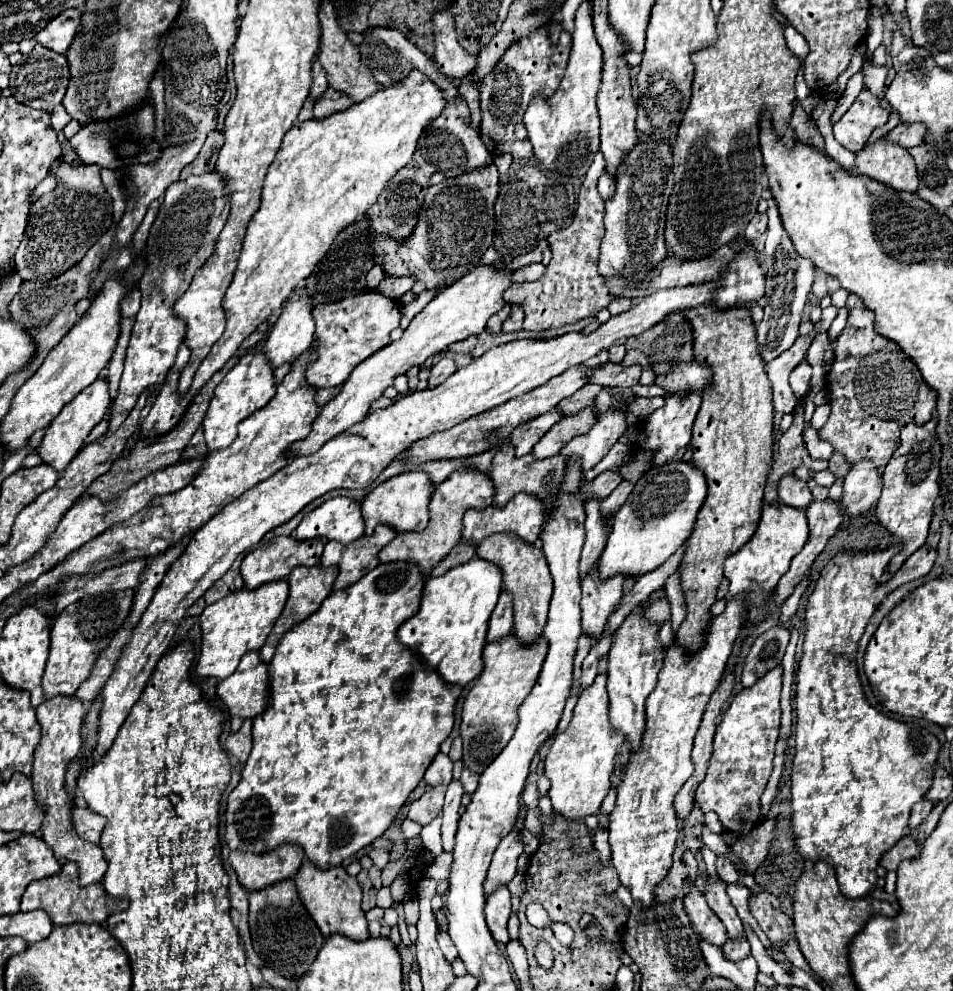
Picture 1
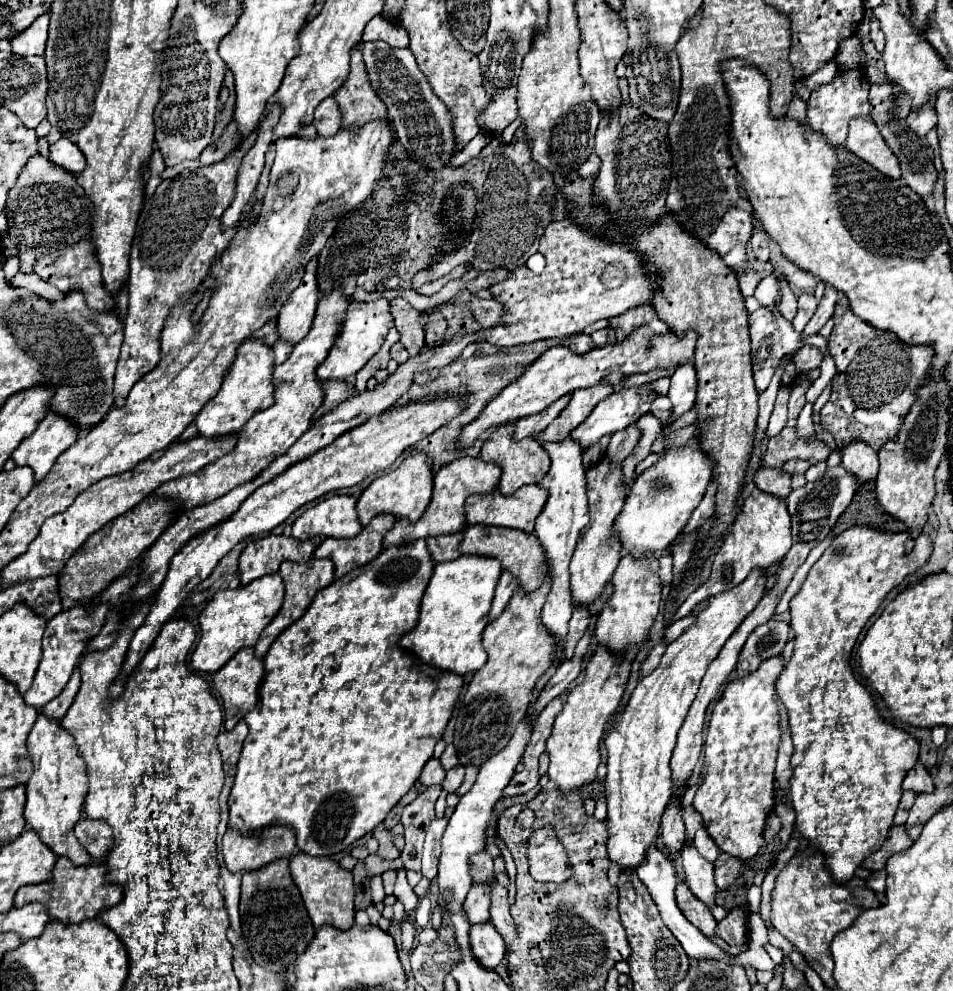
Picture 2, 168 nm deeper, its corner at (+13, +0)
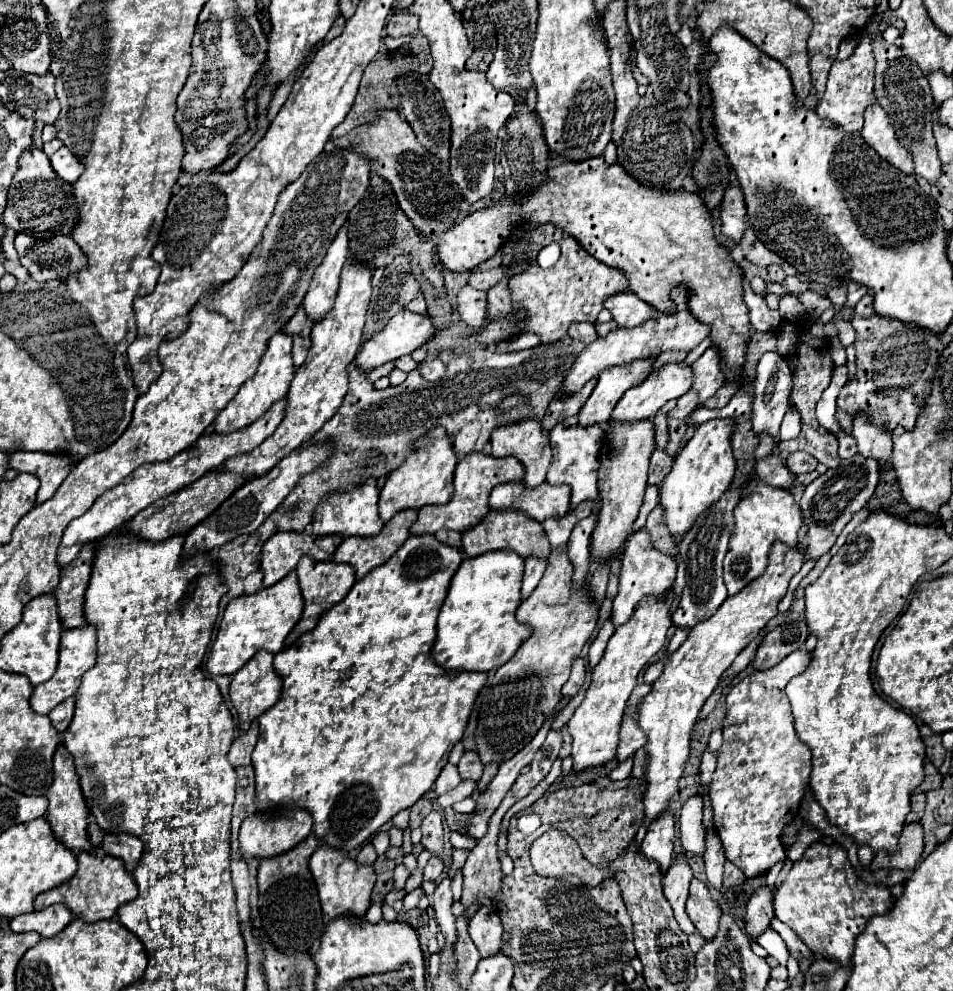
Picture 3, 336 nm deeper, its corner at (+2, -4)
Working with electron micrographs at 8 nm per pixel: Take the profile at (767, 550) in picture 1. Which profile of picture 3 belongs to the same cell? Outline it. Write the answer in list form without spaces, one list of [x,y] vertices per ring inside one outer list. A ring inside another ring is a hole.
[[[758,483],[752,493],[742,497],[734,507],[734,531],[730,537],[728,553],[724,557],[724,583],[728,587],[728,595],[738,593],[764,573],[768,551],[776,539],[788,545],[796,545],[798,529],[802,523],[801,509],[788,489]]]

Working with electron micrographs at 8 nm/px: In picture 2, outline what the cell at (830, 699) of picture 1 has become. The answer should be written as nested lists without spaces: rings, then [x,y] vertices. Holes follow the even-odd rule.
[[[869,527],[847,529],[833,539],[829,549],[811,567],[801,591],[791,599],[795,651],[777,679],[777,693],[789,711],[795,747],[791,755],[793,777],[789,781],[789,797],[795,809],[795,831],[811,845],[819,847],[817,851],[825,857],[825,867],[837,883],[847,883],[861,861],[885,843],[903,795],[903,777],[913,769],[919,757],[919,743],[907,731],[879,719],[871,693],[859,685],[849,667],[851,649],[867,619],[877,611],[885,595],[909,573],[923,567],[931,555],[933,547],[927,535],[917,537],[911,555],[905,555],[903,543],[907,537],[907,533],[881,533]]]

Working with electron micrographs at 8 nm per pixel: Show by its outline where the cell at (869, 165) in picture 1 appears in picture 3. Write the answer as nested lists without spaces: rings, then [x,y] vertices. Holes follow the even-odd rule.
[[[878,103],[868,105],[868,109],[864,111],[864,127],[860,133],[862,133],[864,141],[872,149],[876,149],[876,153],[882,159],[886,159],[890,165],[904,171],[906,175],[912,173],[912,169],[914,169],[912,155],[908,153],[908,149],[904,149],[900,145],[896,131],[890,125],[888,113],[884,113],[884,109],[880,109]]]

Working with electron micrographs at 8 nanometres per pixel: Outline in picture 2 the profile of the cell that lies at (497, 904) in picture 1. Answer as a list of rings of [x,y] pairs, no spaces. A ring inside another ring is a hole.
[[[487,921],[485,925],[471,925],[469,937],[471,937],[473,955],[481,961],[483,967],[495,969],[503,961],[505,943],[501,933],[497,933],[491,921]]]

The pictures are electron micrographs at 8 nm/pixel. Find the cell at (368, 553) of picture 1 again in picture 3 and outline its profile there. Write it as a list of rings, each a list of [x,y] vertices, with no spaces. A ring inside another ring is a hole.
[[[404,509],[374,537],[346,537],[336,549],[334,561],[352,565],[356,569],[356,579],[362,579],[368,571],[386,563],[400,549],[400,545],[410,537],[410,527],[416,517],[416,509]]]

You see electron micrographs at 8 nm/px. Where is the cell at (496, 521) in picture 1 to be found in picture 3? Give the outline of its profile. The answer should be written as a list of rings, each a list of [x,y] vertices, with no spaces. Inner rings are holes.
[[[512,481],[492,489],[490,509],[520,509],[542,523],[548,517],[562,517],[570,511],[570,493],[568,485],[542,483],[530,489],[522,481]]]

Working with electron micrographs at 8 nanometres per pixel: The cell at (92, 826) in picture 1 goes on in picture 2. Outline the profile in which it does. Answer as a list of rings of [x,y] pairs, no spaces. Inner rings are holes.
[[[81,819],[75,825],[75,837],[89,851],[89,855],[93,859],[105,857],[105,853],[113,845],[109,825],[105,821],[99,821],[99,819]]]

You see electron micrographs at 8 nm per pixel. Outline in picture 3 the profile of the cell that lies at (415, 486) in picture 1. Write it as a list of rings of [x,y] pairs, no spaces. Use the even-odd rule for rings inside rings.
[[[434,427],[428,433],[420,435],[414,441],[412,453],[408,453],[408,461],[394,469],[382,491],[380,491],[380,517],[382,521],[388,521],[394,513],[402,509],[420,509],[424,505],[444,505],[454,495],[454,467],[458,459],[452,447],[452,439],[448,437],[444,427]]]

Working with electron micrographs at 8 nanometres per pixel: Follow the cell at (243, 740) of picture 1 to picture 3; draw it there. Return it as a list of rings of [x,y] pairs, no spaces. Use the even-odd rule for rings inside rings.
[[[252,721],[252,727],[240,735],[230,751],[228,751],[228,761],[232,767],[240,767],[240,765],[250,765],[250,757],[252,757],[252,751],[254,751],[254,745],[258,741],[258,721]]]

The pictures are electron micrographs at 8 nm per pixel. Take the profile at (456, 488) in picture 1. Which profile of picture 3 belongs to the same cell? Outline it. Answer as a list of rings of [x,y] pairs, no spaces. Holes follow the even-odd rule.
[[[472,451],[468,453],[458,465],[454,473],[454,487],[456,493],[446,505],[428,505],[418,511],[418,519],[412,525],[412,533],[436,533],[438,529],[456,529],[456,531],[466,531],[474,527],[476,523],[482,521],[482,517],[490,511],[488,497],[490,491],[508,481],[522,481],[524,479],[524,465],[516,457],[492,457],[482,451]]]

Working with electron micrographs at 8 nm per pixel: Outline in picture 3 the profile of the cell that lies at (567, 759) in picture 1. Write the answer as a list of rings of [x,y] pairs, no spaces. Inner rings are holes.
[[[674,591],[664,593],[664,597],[648,597],[644,605],[638,605],[636,613],[616,629],[612,639],[608,641],[606,653],[602,661],[592,671],[592,685],[586,691],[584,701],[576,709],[574,717],[568,721],[568,729],[574,737],[572,743],[572,759],[574,769],[582,771],[594,765],[604,765],[616,755],[618,733],[624,715],[626,701],[636,687],[638,673],[642,667],[662,649],[666,631],[672,627],[672,601],[676,599]]]

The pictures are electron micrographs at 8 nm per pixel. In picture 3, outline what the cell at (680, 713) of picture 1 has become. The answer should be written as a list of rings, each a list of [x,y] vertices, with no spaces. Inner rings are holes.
[[[774,541],[768,555],[766,573],[762,573],[758,581],[752,581],[752,585],[746,585],[740,593],[726,597],[720,609],[708,621],[696,625],[680,649],[668,657],[662,675],[656,679],[652,691],[644,697],[638,711],[640,727],[648,735],[644,749],[650,755],[650,761],[644,767],[644,781],[648,783],[644,795],[646,823],[658,817],[678,791],[678,781],[688,761],[690,735],[704,701],[712,695],[720,675],[734,663],[738,653],[748,647],[748,643],[766,627],[772,617],[776,617],[776,607],[786,595],[790,579],[800,571],[804,561],[806,555],[800,545],[790,547],[782,541]]]

